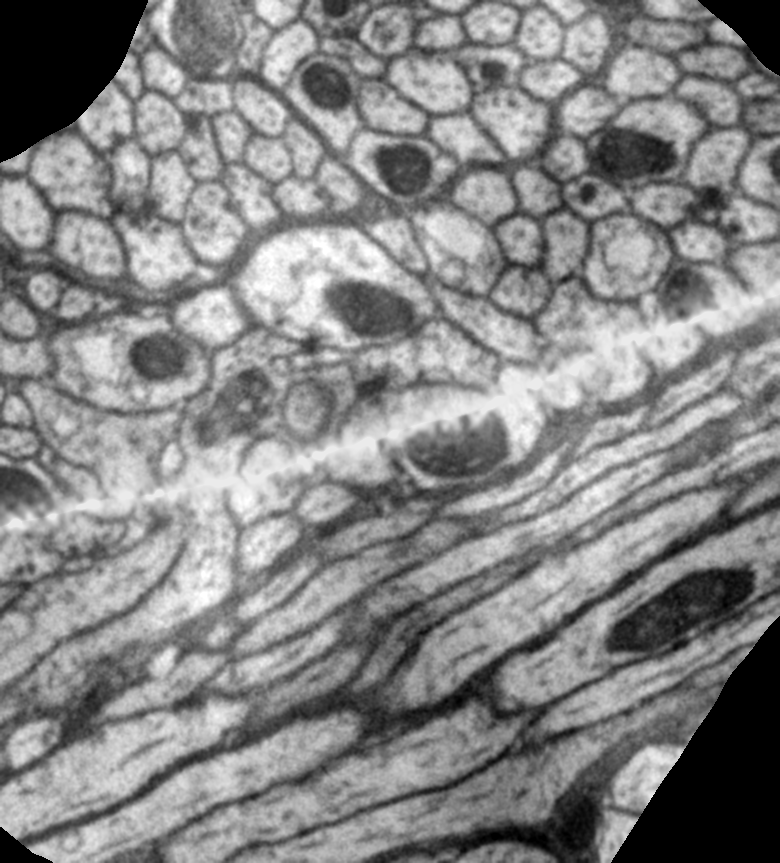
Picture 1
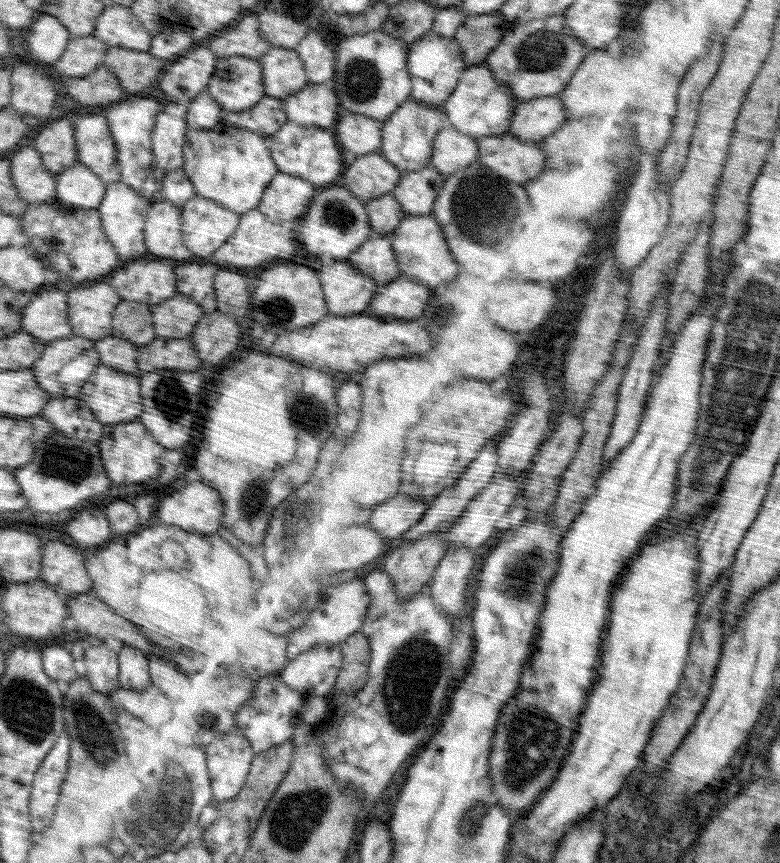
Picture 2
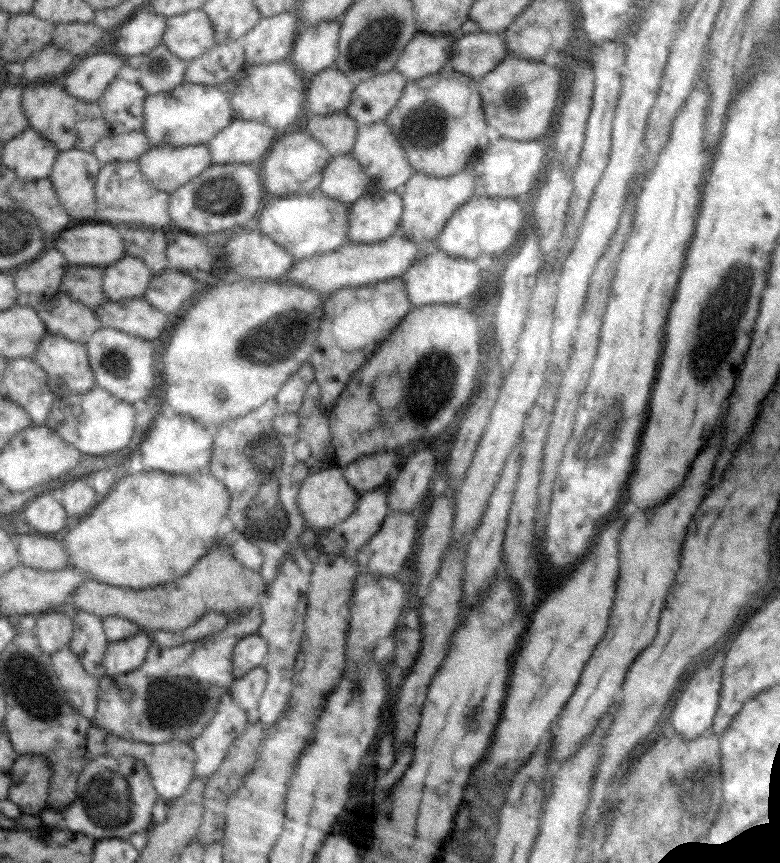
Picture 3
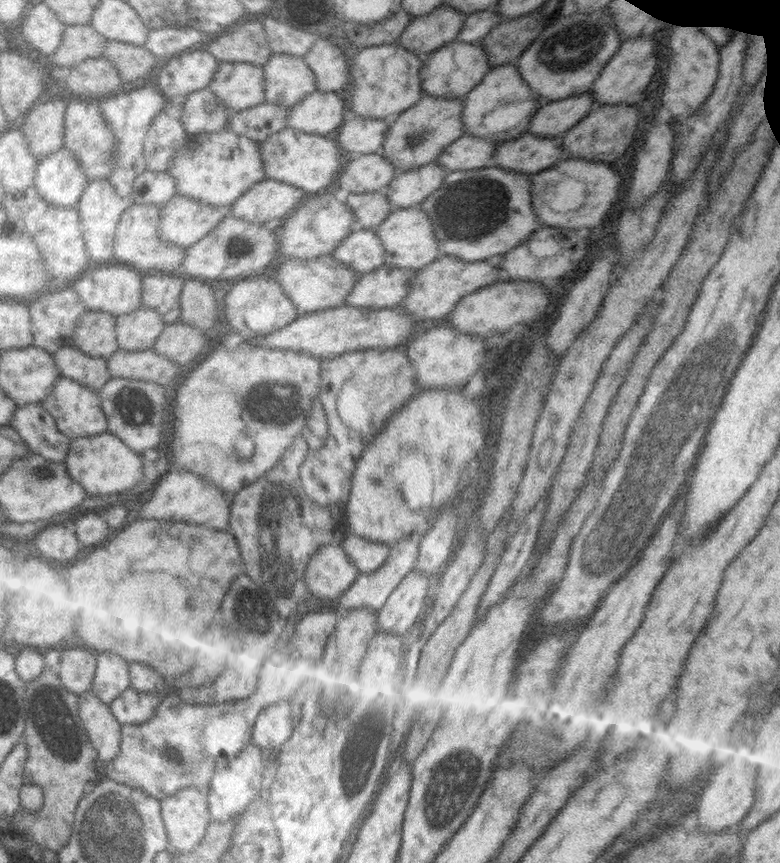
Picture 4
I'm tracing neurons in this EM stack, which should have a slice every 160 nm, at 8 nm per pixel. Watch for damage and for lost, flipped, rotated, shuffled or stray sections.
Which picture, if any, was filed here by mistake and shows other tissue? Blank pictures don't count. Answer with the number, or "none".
none

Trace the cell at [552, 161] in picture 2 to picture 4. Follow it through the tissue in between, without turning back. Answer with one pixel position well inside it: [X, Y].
[602, 137]

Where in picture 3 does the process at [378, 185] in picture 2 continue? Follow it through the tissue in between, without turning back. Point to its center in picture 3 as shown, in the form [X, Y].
[330, 92]

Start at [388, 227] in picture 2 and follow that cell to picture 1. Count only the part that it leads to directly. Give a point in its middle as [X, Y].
[536, 192]

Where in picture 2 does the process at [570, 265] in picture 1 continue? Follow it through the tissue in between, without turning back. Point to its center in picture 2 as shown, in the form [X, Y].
[422, 253]

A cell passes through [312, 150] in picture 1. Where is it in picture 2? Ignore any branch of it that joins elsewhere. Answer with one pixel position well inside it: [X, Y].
[197, 282]

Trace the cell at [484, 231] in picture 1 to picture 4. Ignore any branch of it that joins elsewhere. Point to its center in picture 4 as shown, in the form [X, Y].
[316, 284]

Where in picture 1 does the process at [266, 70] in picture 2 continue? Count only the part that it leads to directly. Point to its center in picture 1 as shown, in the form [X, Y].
[540, 38]

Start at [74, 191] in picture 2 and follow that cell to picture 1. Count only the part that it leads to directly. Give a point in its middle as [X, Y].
[277, 1]

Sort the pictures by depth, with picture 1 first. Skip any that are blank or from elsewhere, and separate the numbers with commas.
1, 3, 4, 2

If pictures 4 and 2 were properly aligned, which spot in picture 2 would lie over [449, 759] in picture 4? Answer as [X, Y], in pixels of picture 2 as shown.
[519, 720]

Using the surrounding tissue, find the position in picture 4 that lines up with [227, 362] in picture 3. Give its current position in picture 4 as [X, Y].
[242, 408]

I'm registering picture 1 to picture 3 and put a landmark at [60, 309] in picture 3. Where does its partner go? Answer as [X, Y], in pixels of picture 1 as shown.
[191, 131]

